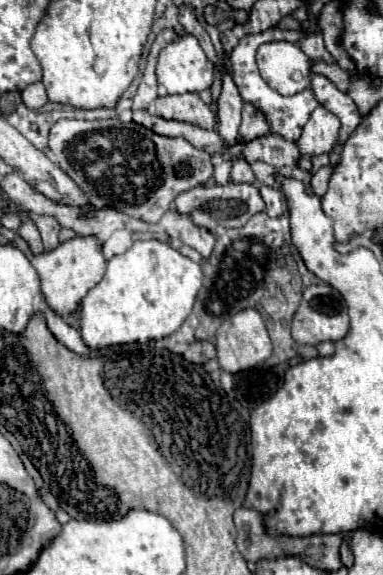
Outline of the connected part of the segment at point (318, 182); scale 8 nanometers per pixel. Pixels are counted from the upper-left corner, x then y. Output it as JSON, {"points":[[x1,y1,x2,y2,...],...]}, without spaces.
{"points":[[327,165,327,167,321,167,321,169,311,177,311,189,313,189,313,193,315,193,317,197,323,197,323,195,325,195,325,191,327,191,327,181,329,181,329,177,331,177,331,171,333,171,333,167]]}

